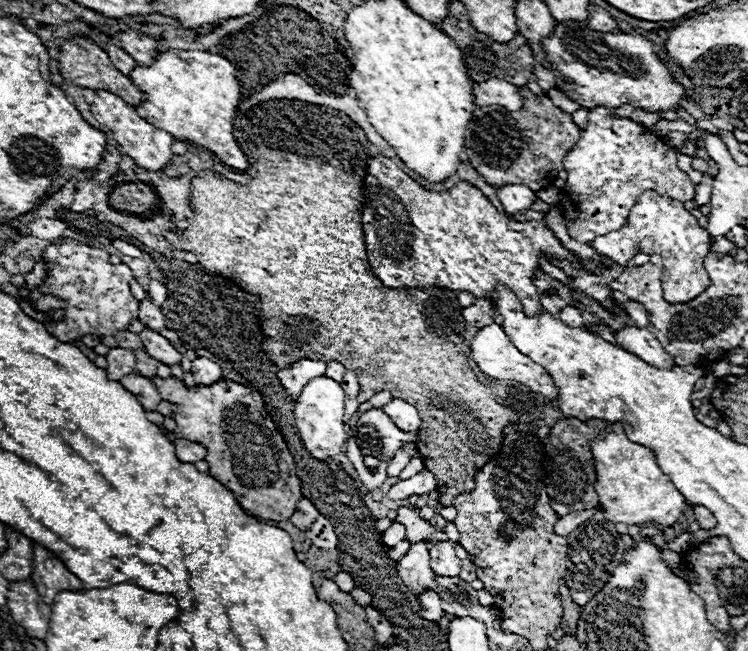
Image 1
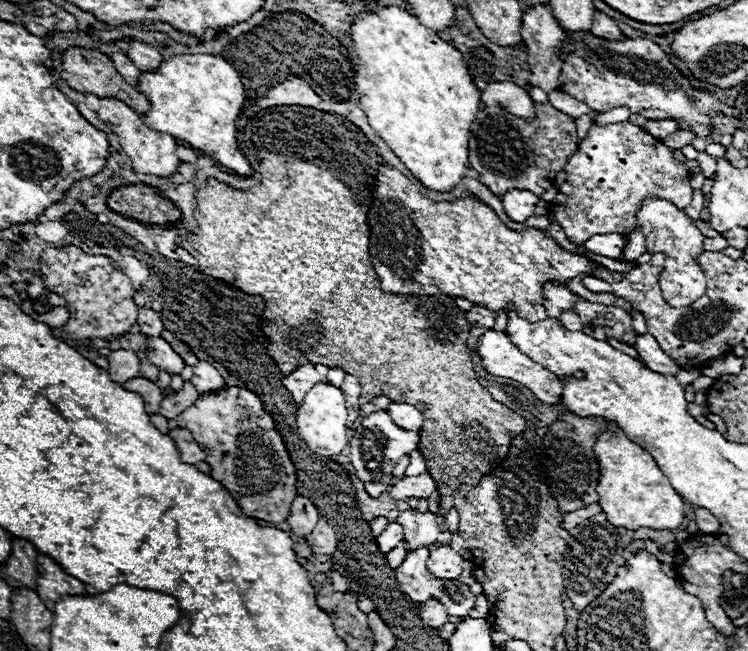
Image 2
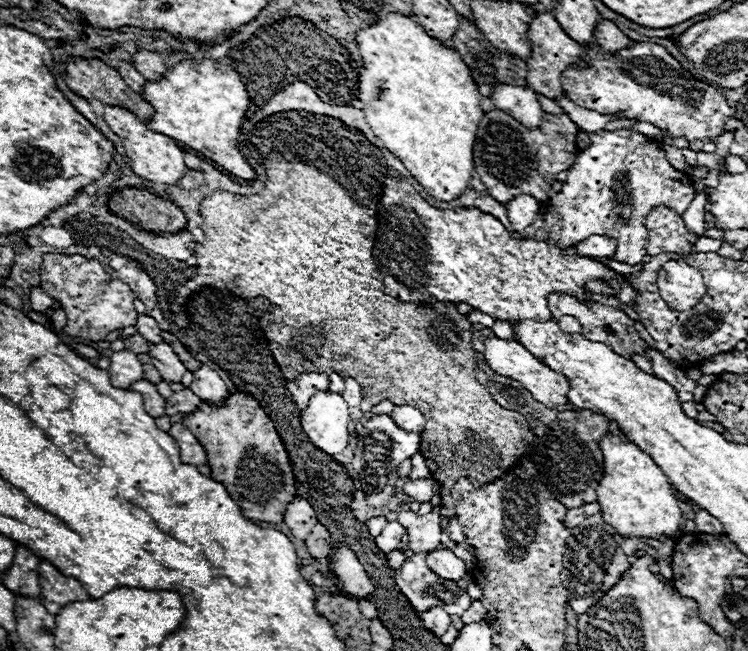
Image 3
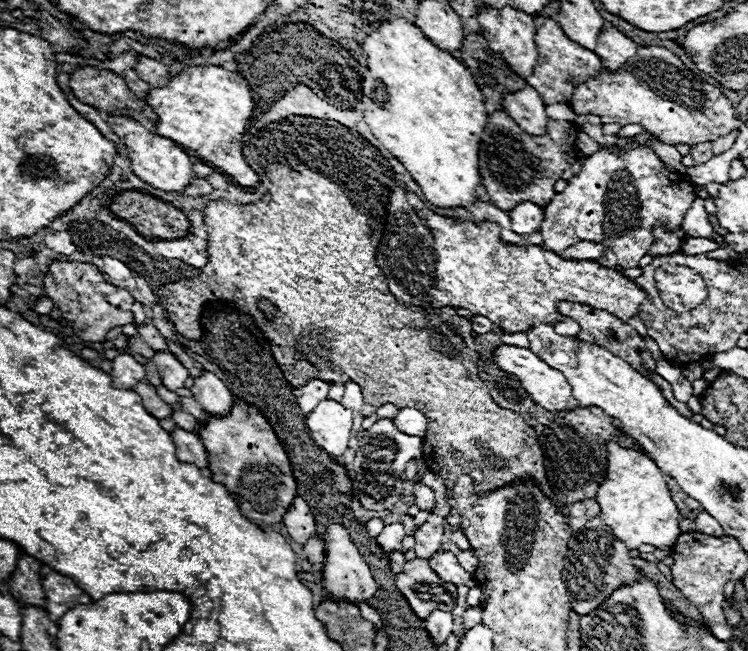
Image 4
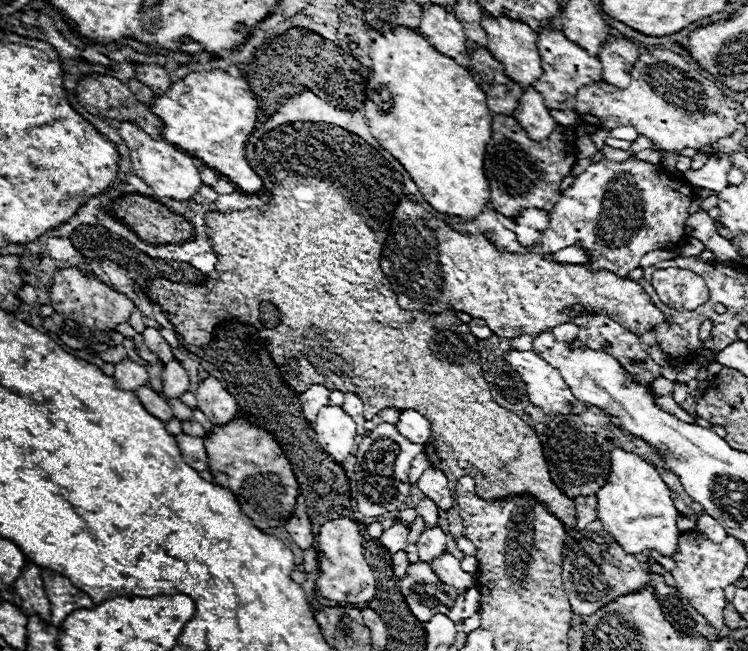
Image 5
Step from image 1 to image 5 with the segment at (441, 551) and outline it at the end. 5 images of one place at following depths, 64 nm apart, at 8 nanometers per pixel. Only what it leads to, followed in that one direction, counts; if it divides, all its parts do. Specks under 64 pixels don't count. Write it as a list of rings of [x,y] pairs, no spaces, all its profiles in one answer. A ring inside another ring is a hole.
[[[444,552],[444,554],[438,556],[438,558],[434,558],[434,560],[430,562],[430,566],[432,566],[432,570],[436,572],[436,576],[438,576],[444,584],[454,586],[458,592],[476,586],[476,578],[474,578],[470,572],[464,572],[464,570],[460,568],[460,560],[454,558],[454,556],[448,554],[448,552]]]

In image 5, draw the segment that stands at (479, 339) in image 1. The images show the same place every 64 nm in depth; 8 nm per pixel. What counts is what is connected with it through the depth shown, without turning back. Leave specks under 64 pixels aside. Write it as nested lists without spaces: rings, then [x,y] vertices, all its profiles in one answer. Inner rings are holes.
[[[510,350],[510,352],[506,352],[504,360],[512,370],[516,370],[522,376],[522,382],[526,384],[526,392],[530,394],[530,402],[534,402],[534,406],[540,406],[542,410],[546,410],[546,414],[552,414],[552,416],[578,414],[578,412],[586,410],[586,406],[572,396],[568,384],[560,376],[560,372],[556,368],[552,368],[546,360],[542,360],[534,350],[524,350],[524,352]]]

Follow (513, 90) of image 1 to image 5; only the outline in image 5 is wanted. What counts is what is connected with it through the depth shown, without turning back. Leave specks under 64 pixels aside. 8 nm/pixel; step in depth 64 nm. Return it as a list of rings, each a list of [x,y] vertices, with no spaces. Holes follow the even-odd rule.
[[[534,88],[524,90],[524,94],[520,96],[518,110],[516,110],[514,118],[518,120],[518,124],[526,130],[526,134],[532,140],[548,138],[550,132],[556,126],[554,118],[548,114],[548,110],[546,110],[546,106],[542,102],[542,96]]]

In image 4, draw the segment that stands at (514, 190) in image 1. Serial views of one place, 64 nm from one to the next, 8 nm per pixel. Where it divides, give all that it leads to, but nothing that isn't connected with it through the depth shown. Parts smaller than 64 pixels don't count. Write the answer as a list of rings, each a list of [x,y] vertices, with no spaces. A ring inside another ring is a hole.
[[[520,202],[510,210],[510,220],[512,220],[512,230],[520,236],[530,234],[534,230],[540,230],[544,218],[544,208],[536,206],[534,202]]]

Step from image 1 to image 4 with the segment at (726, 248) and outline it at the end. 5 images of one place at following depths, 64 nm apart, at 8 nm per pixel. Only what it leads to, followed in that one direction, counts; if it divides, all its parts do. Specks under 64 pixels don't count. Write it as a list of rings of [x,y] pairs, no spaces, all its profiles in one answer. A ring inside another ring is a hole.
[[[686,238],[686,242],[682,244],[682,254],[706,254],[706,252],[712,252],[716,250],[718,244],[714,240],[708,240],[708,238]]]

